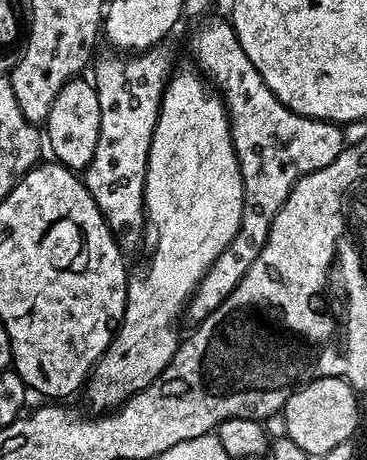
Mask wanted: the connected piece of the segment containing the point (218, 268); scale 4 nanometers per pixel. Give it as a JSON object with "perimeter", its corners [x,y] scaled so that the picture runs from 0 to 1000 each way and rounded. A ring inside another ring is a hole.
{"perimeter":[[[578,41],[569,50],[550,52],[523,76],[523,120],[534,126],[537,141],[531,143],[542,161],[583,183],[586,196],[610,217],[613,233],[621,235],[621,270],[632,274],[632,304],[665,393],[665,470],[654,483],[654,502],[638,515],[638,524],[627,524],[627,533],[589,561],[583,576],[556,598],[545,626],[512,652],[510,691],[542,698],[564,689],[583,672],[594,672],[594,663],[605,663],[610,648],[654,617],[659,602],[681,585],[681,576],[706,559],[719,528],[730,522],[730,500],[747,472],[785,435],[785,424],[807,396],[828,380],[856,376],[907,354],[937,326],[940,313],[932,283],[918,270],[894,267],[886,259],[847,259],[801,246],[787,233],[768,228],[757,211],[747,211],[725,176],[714,176],[703,150],[692,150],[681,124],[670,124],[629,48],[610,43],[608,50],[599,41]]]}

